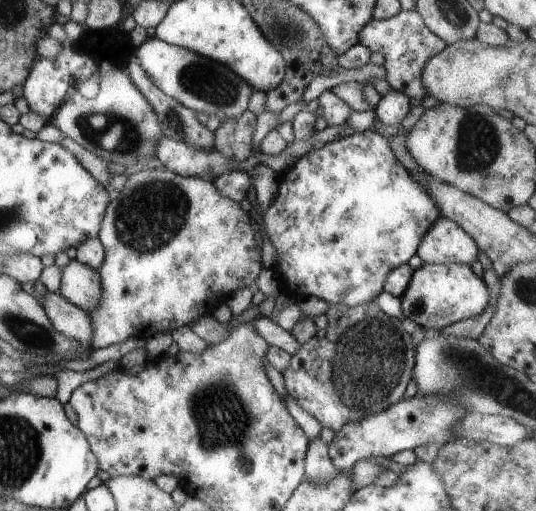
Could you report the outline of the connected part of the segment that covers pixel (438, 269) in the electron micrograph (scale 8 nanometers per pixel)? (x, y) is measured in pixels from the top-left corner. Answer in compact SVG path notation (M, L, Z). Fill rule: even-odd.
M423 262L420 268L413 269L408 288L406 288L399 299L401 300L402 312L405 318L414 320L418 326L424 328L428 333L431 333L440 332L443 328L455 322L469 319L471 316L478 316L489 303L489 290L490 288L486 286L484 280L472 271L470 265Z

